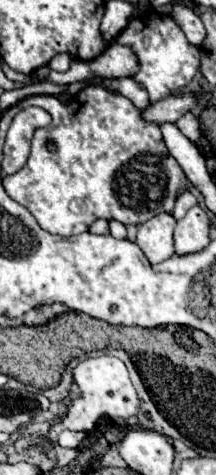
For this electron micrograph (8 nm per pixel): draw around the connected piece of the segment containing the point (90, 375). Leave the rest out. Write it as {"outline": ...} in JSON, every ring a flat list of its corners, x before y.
{"outline":[[106,348,81,360,73,368,73,380,75,380,77,388,81,390,81,396,71,398,67,412,63,416,59,416,59,420,53,422,49,426,49,430,45,432,45,442,49,446,53,446,59,440,59,434,63,430,91,432,99,418,111,418,115,422,125,422,141,412,137,392,129,378,127,366,121,361,121,358,129,358,124,350]]}

